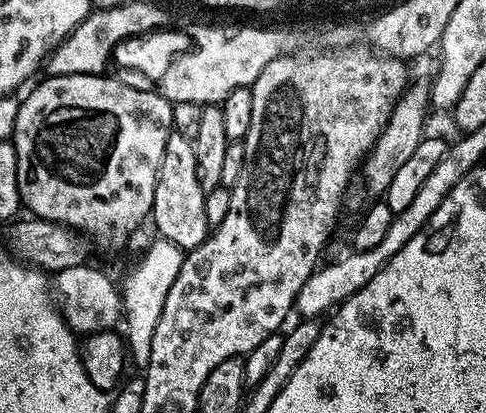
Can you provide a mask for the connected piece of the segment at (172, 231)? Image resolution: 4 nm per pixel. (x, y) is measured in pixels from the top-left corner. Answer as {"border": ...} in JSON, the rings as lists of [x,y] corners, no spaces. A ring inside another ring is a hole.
{"border":[[[171,132],[164,147],[164,159],[160,159],[158,182],[154,192],[152,221],[158,228],[157,236],[170,240],[183,251],[200,247],[208,236],[208,224],[205,217],[206,192],[196,179],[196,151],[193,140],[179,133]]]}

